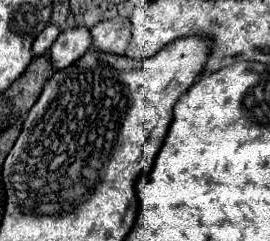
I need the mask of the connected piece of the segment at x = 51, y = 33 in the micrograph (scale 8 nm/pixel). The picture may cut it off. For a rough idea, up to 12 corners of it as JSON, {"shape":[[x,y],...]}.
{"shape":[[49,26],[35,38],[33,54],[49,54],[61,26]]}

